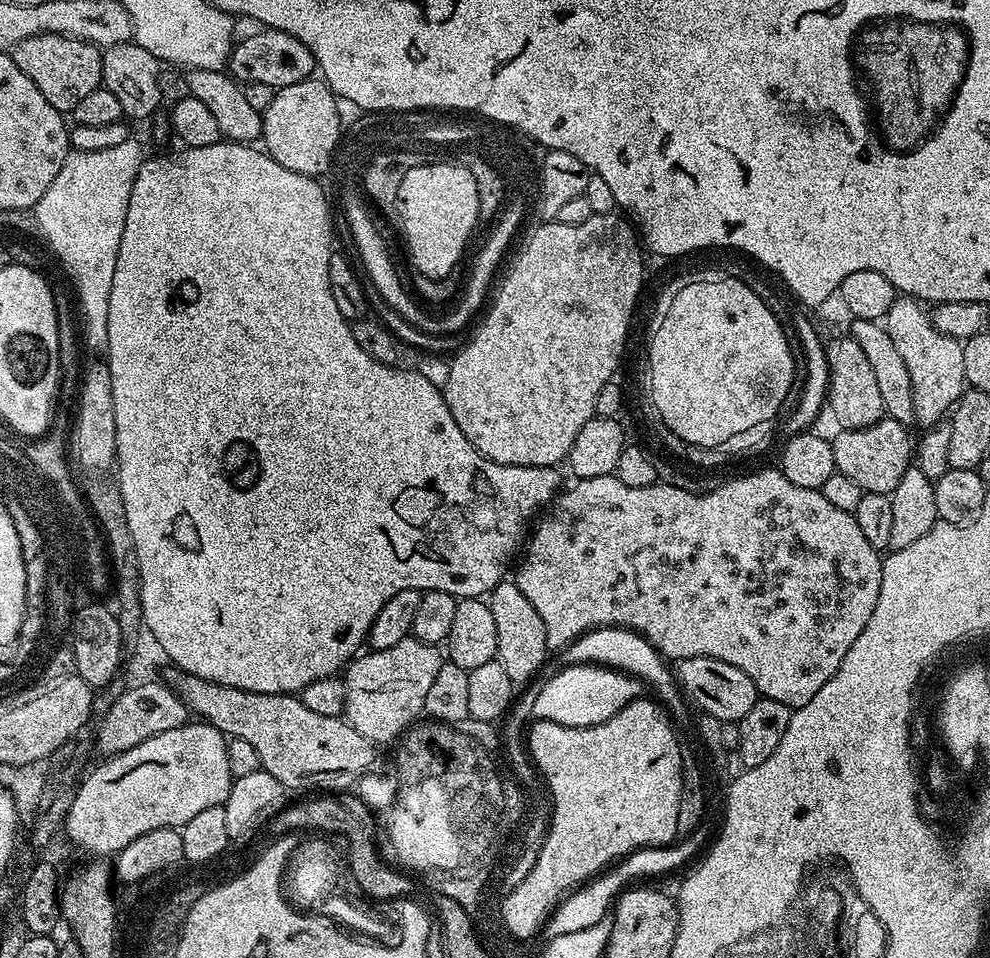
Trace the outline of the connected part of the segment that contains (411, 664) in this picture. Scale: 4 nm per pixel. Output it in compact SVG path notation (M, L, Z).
M411 634L390 649L368 650L357 655L342 676L346 686L344 716L348 723L377 745L395 741L417 723L424 710L426 694L445 662L437 645L422 642Z

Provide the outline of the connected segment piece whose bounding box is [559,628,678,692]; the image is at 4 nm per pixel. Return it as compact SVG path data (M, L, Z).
M593 628L591 632L586 632L572 641L559 656L561 665L604 665L606 668L635 677L642 685L649 689L657 688L660 692L677 691L678 688L678 681L669 661L660 655L658 649L646 637L632 631L631 628Z

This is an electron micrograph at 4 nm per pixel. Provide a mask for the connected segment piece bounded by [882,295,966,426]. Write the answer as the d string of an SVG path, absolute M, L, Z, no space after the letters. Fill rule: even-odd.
M901 295L892 303L882 323L910 373L910 386L914 390L915 423L923 426L941 423L966 387L966 370L962 363L963 343L942 334L942 330L934 326L929 309L921 301L906 295Z

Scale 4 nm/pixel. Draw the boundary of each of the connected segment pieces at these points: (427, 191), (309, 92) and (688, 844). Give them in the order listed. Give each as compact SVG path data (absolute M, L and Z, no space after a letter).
M463 163L420 165L402 178L402 186L398 186L398 217L404 227L404 240L408 243L408 256L412 264L421 273L423 279L444 282L444 279L456 268L468 239L472 236L476 224L480 220L478 210L478 186L474 186L471 167Z
M309 78L292 86L277 88L274 102L270 102L262 113L263 151L274 158L278 166L286 166L286 170L313 178L323 177L323 172L333 167L342 137L339 106L336 93L320 78Z
M693 834L683 837L671 846L639 849L623 857L619 863L609 867L603 874L597 875L594 882L588 882L577 887L575 891L561 899L560 903L556 905L556 909L552 911L552 915L545 920L542 929L543 939L550 941L554 938L562 938L562 934L574 934L577 930L586 930L586 926L594 926L594 922L600 920L602 910L604 910L600 908L606 907L608 903L609 907L613 903L614 897L621 891L622 886L628 886L639 881L636 880L639 876L656 876L659 872L668 872L671 868L686 863L696 851L699 853L701 848L698 837L699 835Z

